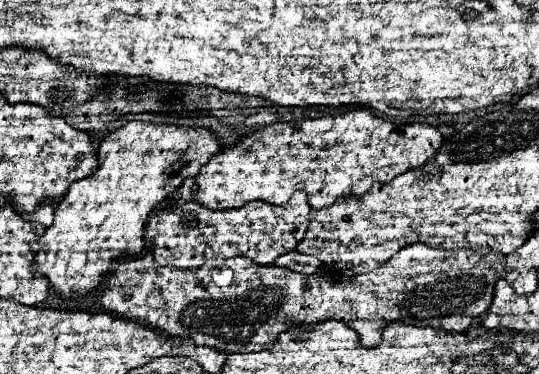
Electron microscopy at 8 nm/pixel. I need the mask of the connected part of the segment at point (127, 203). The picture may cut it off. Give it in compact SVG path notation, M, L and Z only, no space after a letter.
M126 122L122 128L104 136L98 148L98 170L94 176L76 180L66 196L56 204L54 224L46 228L40 238L40 250L36 254L36 264L42 274L50 278L54 290L62 296L82 296L102 282L112 270L112 262L122 256L140 254L144 248L144 224L148 214L162 204L172 192L176 192L186 178L192 178L200 168L218 152L222 152L222 138L210 128L174 126L174 124L154 124L154 122Z

